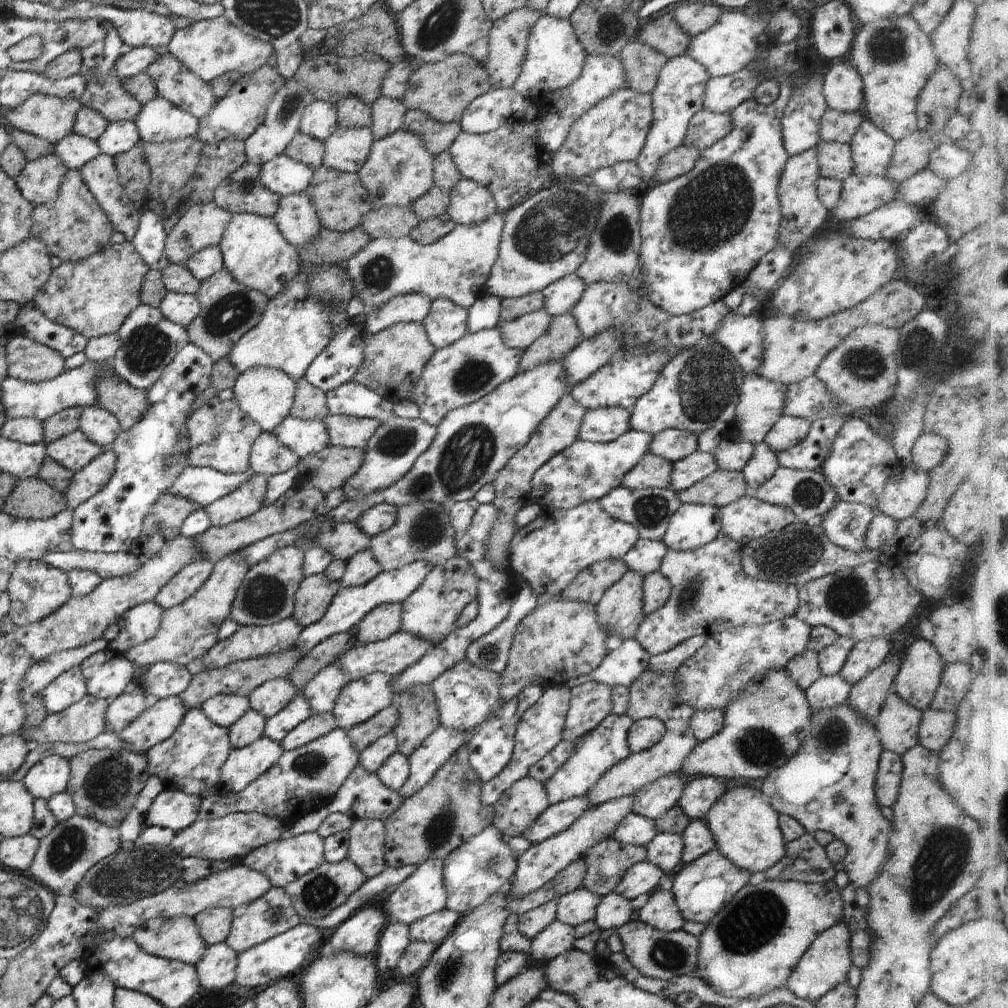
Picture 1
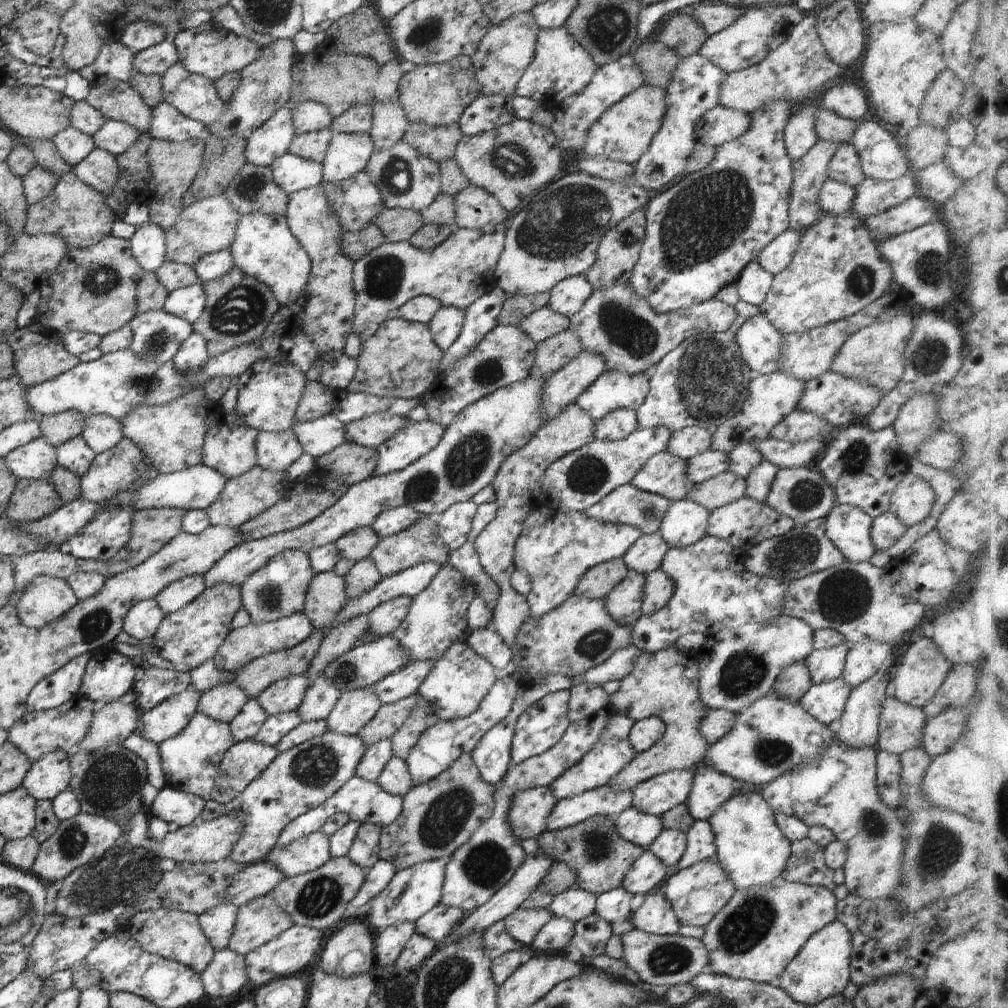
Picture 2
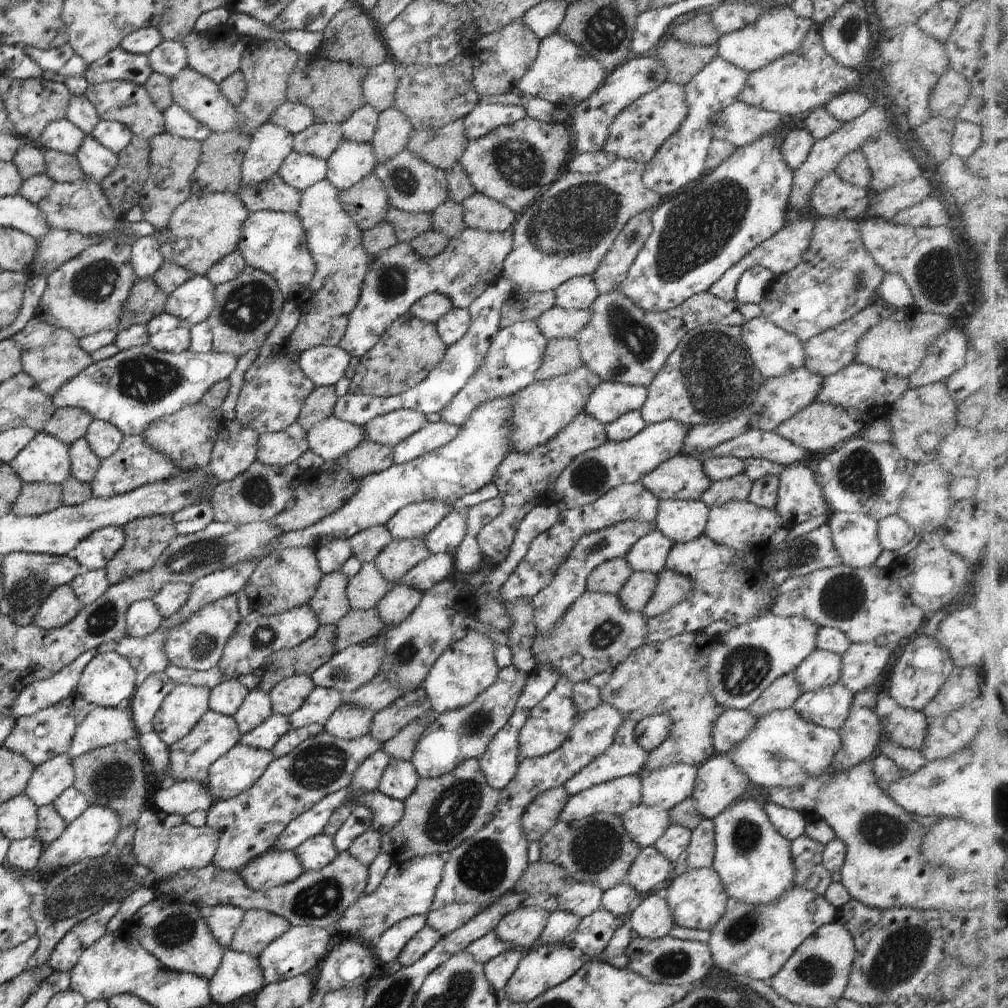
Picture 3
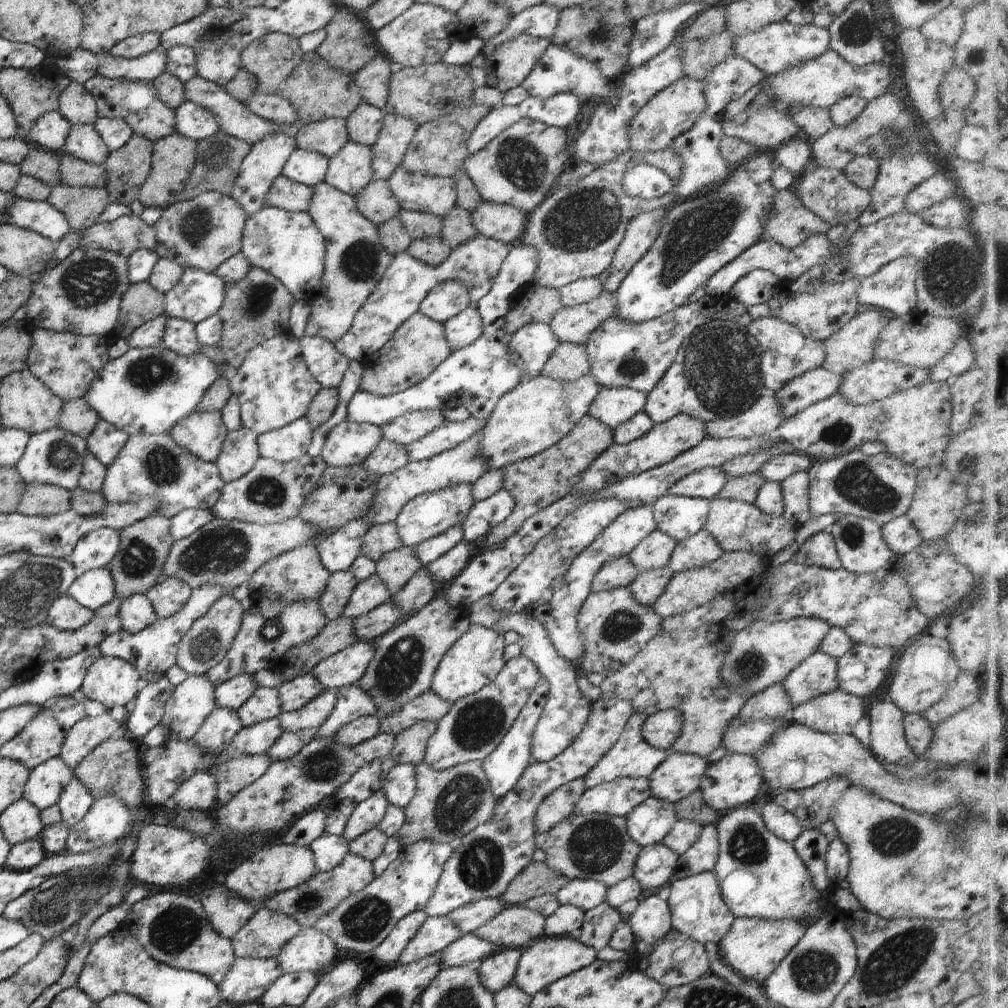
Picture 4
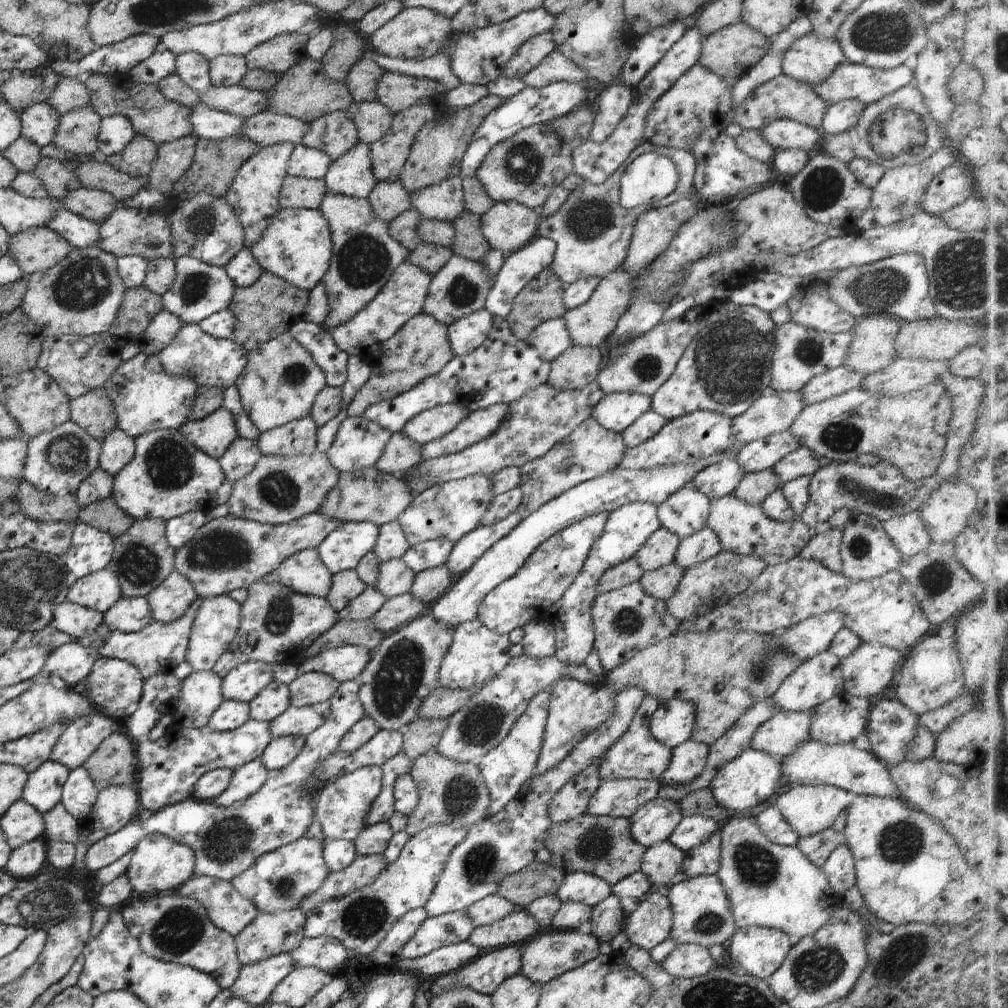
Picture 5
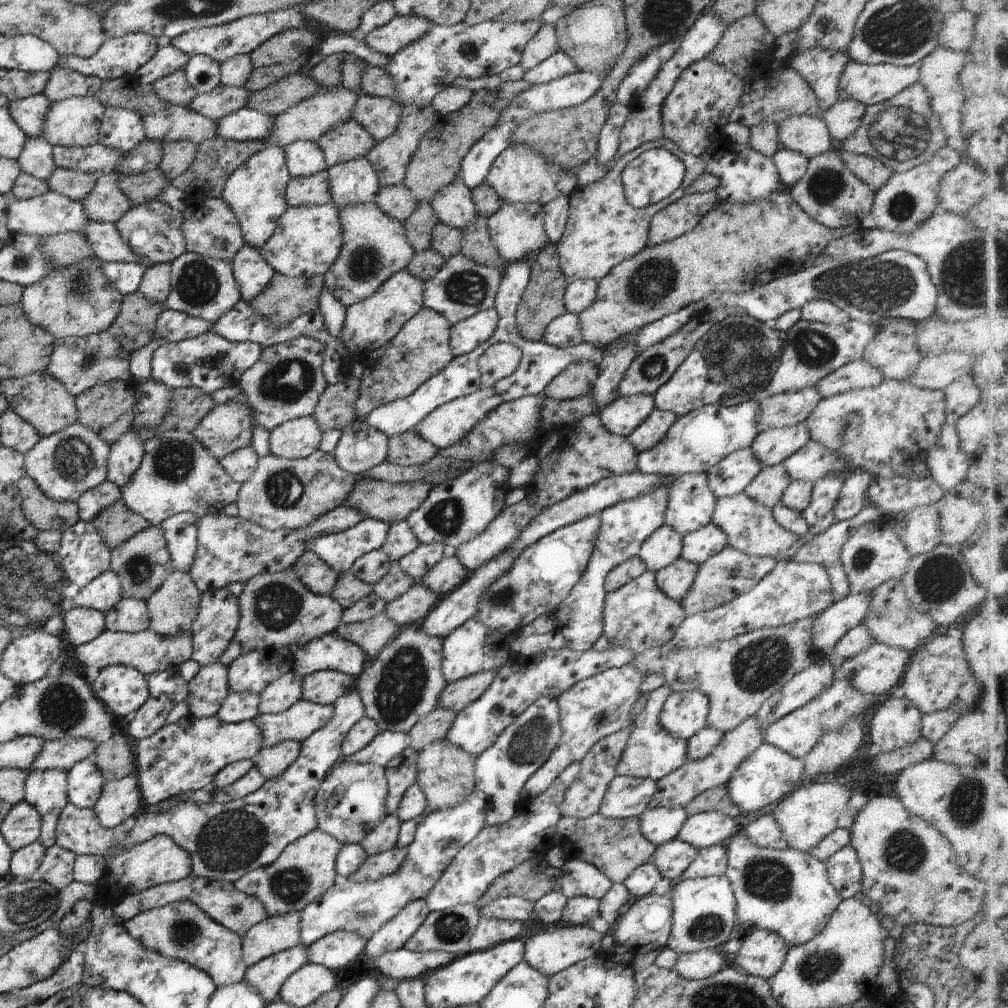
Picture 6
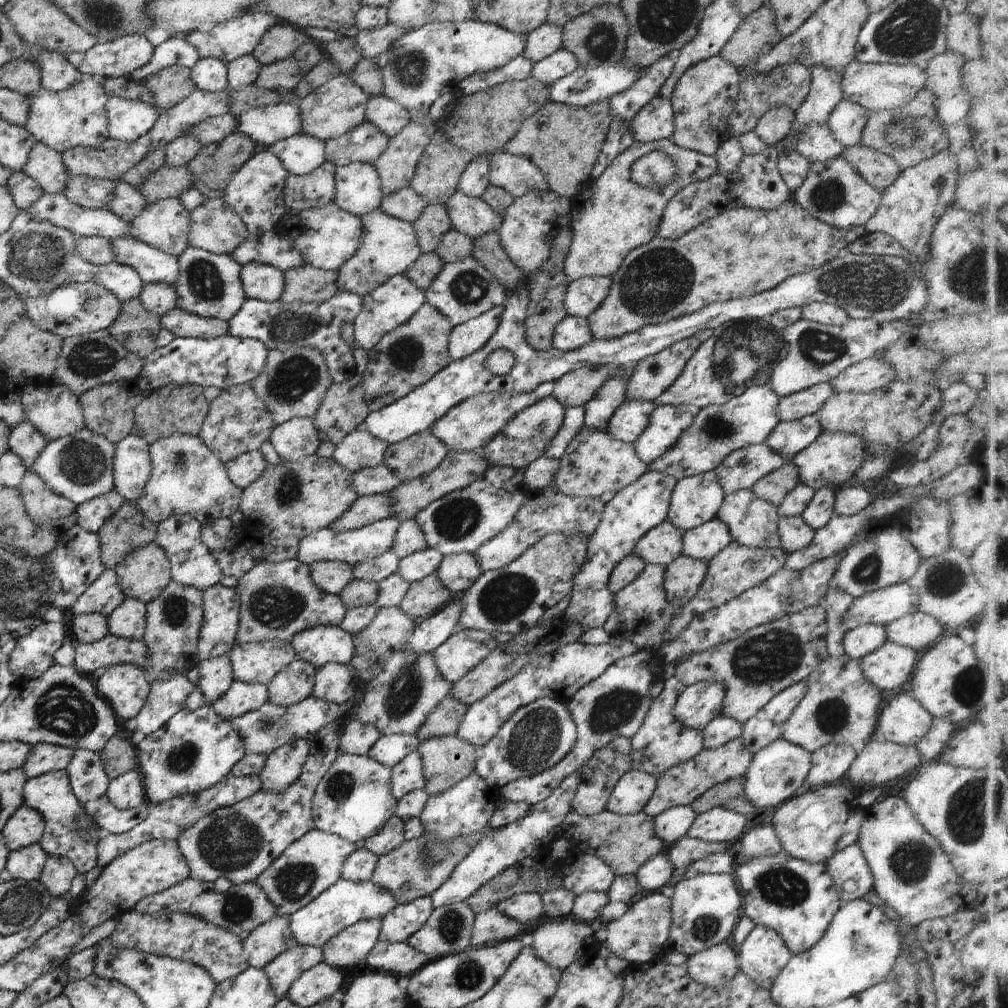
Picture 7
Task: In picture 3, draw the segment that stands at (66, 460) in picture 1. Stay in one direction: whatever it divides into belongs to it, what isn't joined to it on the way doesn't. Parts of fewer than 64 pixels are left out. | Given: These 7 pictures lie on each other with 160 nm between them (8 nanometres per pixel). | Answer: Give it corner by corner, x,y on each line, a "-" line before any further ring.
85,437
75,440
69,448
69,459
71,475
83,483
92,484
94,475
100,466
101,460
89,447

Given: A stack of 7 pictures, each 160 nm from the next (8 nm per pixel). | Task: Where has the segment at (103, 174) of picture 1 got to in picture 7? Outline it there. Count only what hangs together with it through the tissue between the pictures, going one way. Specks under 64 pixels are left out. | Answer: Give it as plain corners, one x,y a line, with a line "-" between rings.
90,76
84,77
78,84
69,86
58,92
50,92
42,88
31,95
30,112
26,130
36,141
48,145
56,152
63,153
74,147
95,147
108,139
108,123
106,103
109,96

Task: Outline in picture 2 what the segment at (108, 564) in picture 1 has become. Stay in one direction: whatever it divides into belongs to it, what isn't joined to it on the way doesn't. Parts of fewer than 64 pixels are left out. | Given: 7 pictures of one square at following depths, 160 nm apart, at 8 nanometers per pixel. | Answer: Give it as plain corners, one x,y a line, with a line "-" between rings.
65,548
42,549
24,556
11,556
14,565
15,592
9,598
9,604
17,605
19,596
27,584
40,575
67,579
75,572
98,573
108,577
107,561
76,559

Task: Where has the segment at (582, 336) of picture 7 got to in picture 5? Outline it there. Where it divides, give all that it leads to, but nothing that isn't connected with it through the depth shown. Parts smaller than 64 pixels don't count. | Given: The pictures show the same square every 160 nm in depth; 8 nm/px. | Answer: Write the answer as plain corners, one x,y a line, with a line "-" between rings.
563,318
540,323
524,342
535,348
540,358
549,363
573,345

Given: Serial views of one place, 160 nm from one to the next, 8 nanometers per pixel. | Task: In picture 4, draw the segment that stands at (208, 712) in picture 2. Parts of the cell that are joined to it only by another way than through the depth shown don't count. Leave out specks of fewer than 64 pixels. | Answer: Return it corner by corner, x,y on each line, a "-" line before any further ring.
249,674
235,676
215,688
216,704
218,707
238,711
257,688
256,676

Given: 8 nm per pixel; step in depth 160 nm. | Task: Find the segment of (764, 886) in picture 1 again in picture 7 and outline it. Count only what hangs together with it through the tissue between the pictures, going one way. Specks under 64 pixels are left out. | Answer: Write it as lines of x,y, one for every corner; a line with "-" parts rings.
756,926
736,948
739,970
759,987
769,989
793,952
771,928

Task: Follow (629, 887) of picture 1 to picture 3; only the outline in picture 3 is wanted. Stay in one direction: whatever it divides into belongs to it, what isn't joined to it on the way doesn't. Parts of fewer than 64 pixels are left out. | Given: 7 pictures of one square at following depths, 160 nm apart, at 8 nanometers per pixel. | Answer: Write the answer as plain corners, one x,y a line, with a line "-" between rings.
655,846
643,847
627,872
626,882
634,887
638,894
646,894
648,890
654,890
654,886
664,883
672,867
672,863
659,850
656,850

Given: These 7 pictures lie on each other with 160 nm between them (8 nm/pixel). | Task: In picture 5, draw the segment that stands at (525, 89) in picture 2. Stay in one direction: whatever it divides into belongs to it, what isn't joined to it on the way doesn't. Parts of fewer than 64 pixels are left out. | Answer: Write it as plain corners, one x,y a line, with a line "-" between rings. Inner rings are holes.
554,49
536,68
521,79
527,87
541,89
548,85
567,82
586,84
589,74
566,55
-
621,81
607,85
599,95
598,113
589,132
589,140
595,143
604,142
614,132
632,102
631,89

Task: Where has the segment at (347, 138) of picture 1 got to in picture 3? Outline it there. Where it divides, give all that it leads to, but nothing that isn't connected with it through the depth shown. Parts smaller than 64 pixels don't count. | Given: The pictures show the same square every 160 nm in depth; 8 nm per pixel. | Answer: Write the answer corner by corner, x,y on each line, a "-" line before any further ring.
342,138
328,157
326,179
339,191
348,190
372,173
376,165
371,143

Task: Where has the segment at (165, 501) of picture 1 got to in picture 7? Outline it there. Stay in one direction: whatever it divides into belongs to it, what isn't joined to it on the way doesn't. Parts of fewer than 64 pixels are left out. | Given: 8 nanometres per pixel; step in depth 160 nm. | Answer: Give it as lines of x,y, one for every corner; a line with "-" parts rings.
155,541
139,546
129,552
125,559
113,568
119,576
119,583
125,597
141,600
148,604
154,600
171,581
171,568
166,553

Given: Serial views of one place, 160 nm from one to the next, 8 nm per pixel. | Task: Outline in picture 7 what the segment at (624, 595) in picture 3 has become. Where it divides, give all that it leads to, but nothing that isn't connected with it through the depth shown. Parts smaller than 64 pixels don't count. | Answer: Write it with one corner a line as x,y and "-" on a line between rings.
680,555
667,567
664,573
666,600
675,608
684,606
696,593
704,580
708,561
694,560

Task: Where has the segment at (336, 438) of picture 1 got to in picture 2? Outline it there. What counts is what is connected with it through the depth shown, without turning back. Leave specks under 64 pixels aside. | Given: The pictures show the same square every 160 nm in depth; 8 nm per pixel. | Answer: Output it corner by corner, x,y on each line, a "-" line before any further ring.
384,411
344,425
345,439
363,447
378,448
404,428
410,420

